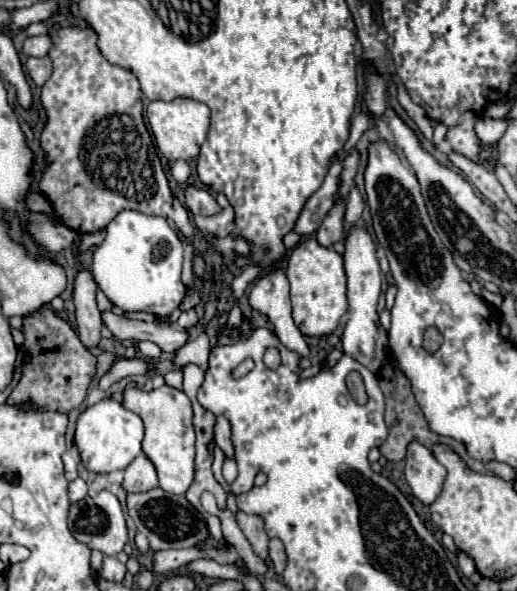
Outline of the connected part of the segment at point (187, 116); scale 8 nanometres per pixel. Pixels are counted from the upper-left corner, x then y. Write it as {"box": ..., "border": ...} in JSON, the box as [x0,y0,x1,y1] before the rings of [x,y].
{"box":[147,98,211,162],"border":[[[175,98],[171,102],[157,100],[157,102],[151,102],[147,106],[147,120],[151,124],[157,148],[167,160],[191,162],[199,156],[201,144],[207,138],[209,122],[211,122],[211,110],[207,104],[201,104],[201,102],[191,100],[191,98]]]}

